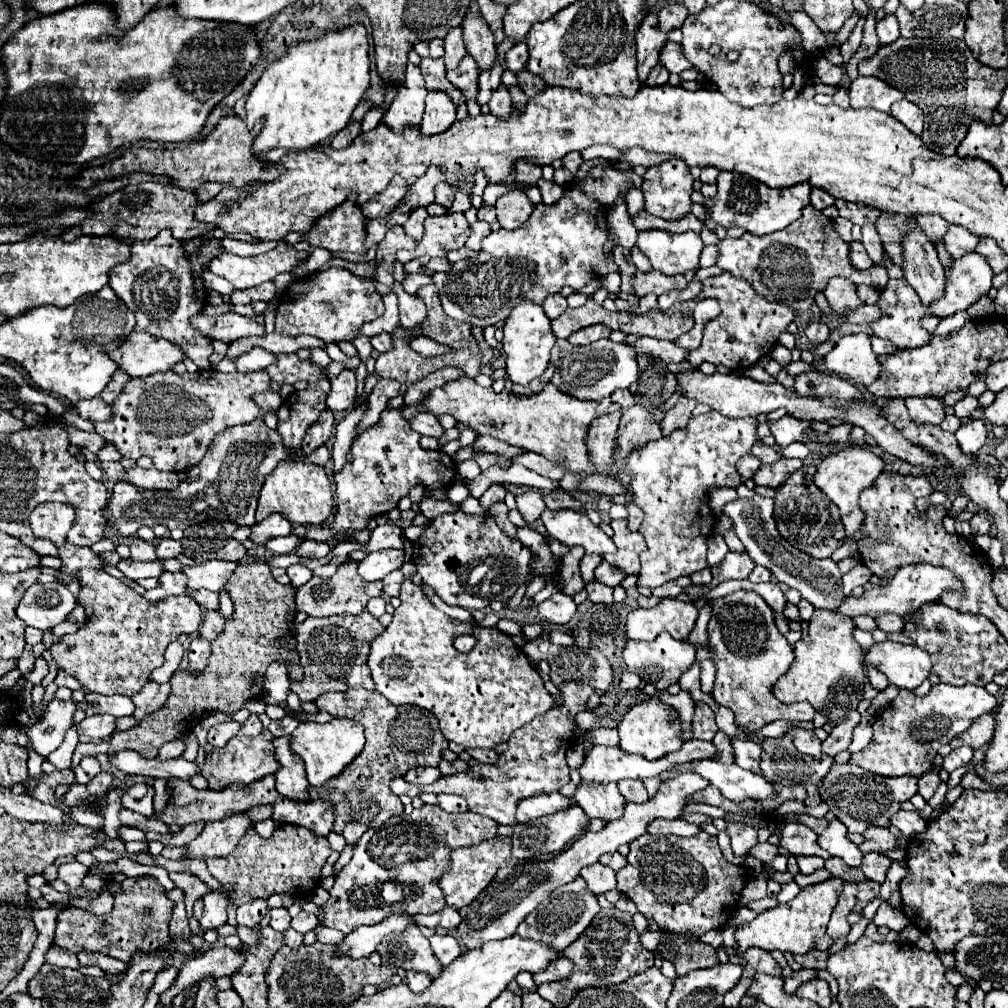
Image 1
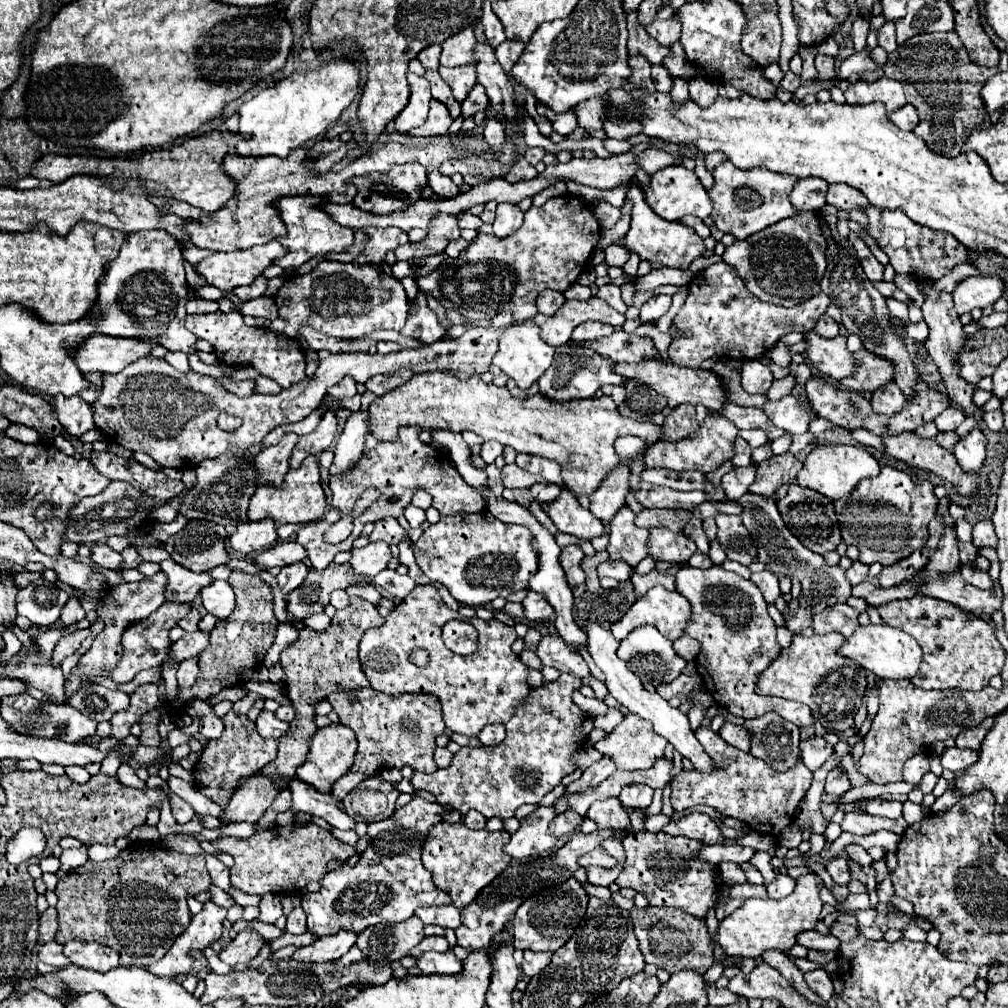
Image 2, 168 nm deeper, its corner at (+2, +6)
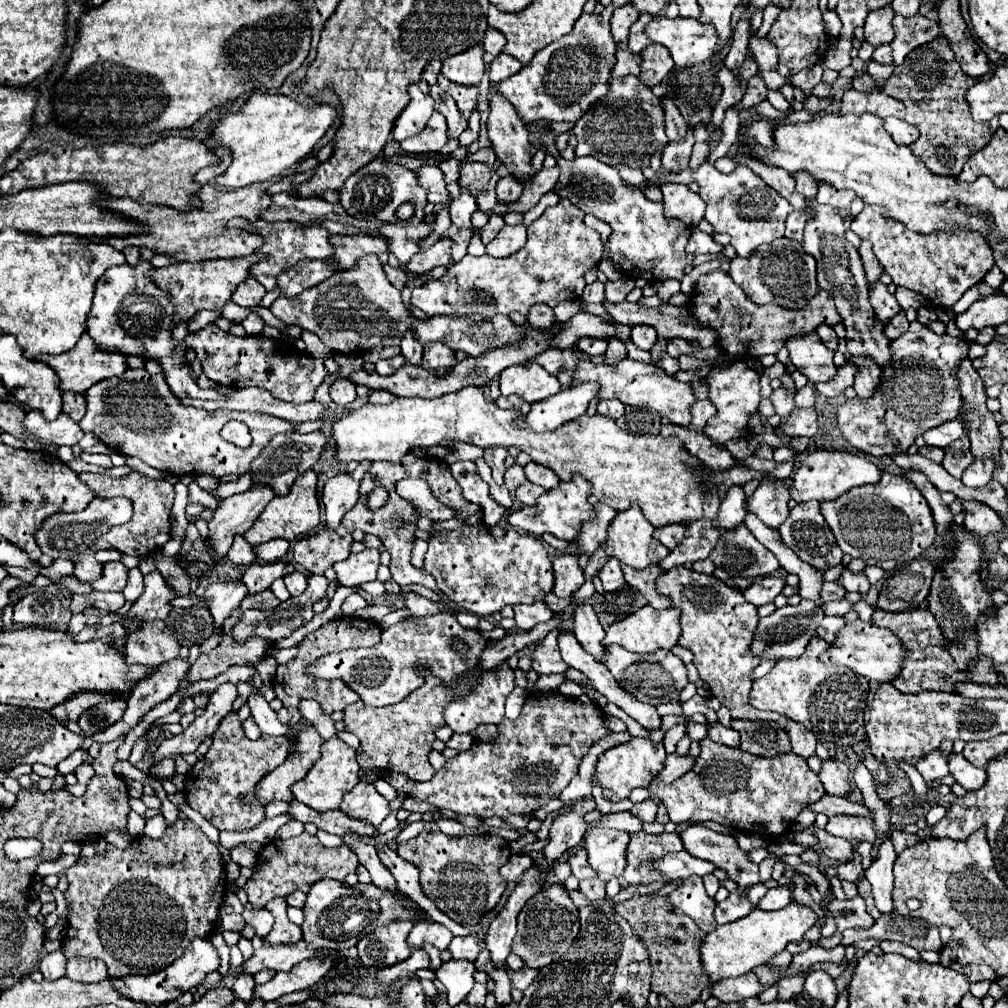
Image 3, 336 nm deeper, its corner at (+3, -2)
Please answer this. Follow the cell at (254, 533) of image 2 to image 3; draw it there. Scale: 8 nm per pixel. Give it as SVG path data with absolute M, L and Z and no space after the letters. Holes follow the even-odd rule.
M235 537L233 545L231 545L229 553L227 553L227 559L229 559L231 563L235 563L235 565L249 567L249 565L253 565L253 561L255 561L255 555L253 555L251 549L253 549L253 547L251 547L243 537Z

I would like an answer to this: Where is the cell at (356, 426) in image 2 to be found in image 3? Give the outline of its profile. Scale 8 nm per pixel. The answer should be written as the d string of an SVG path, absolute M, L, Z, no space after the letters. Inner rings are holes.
M335 475L323 487L323 505L325 505L325 527L337 529L343 515L353 509L359 499L359 483L349 475Z

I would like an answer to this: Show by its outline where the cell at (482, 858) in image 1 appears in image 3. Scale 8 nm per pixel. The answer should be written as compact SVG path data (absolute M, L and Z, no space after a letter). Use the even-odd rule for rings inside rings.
M425 813L423 821L423 831L411 841L399 843L397 855L421 871L423 893L435 901L439 911L461 925L477 925L485 913L495 909L507 887L499 869L511 857L509 843L499 835L449 837L437 827L431 813Z

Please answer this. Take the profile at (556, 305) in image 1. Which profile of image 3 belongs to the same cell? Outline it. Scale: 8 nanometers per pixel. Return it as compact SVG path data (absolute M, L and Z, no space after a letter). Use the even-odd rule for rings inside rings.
M537 303L529 309L529 315L527 315L527 321L535 327L535 329L549 329L549 325L553 325L555 321L555 313L549 305L545 303Z

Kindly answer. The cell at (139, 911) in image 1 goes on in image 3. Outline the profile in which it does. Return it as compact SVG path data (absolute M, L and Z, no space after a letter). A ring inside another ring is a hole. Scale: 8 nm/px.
M177 819L173 825L167 827L163 839L149 839L149 837L139 837L135 839L127 849L117 849L109 845L101 855L95 857L79 857L79 861L65 869L65 877L69 881L69 889L65 891L65 899L69 905L69 923L65 929L65 939L63 939L63 953L65 957L89 957L89 959L101 959L107 965L109 977L123 977L129 973L137 975L149 975L165 969L165 965L171 965L181 953L191 945L193 937L211 937L219 919L219 909L223 905L223 899L227 895L227 881L225 881L225 867L219 849L207 839L207 835L189 819Z

